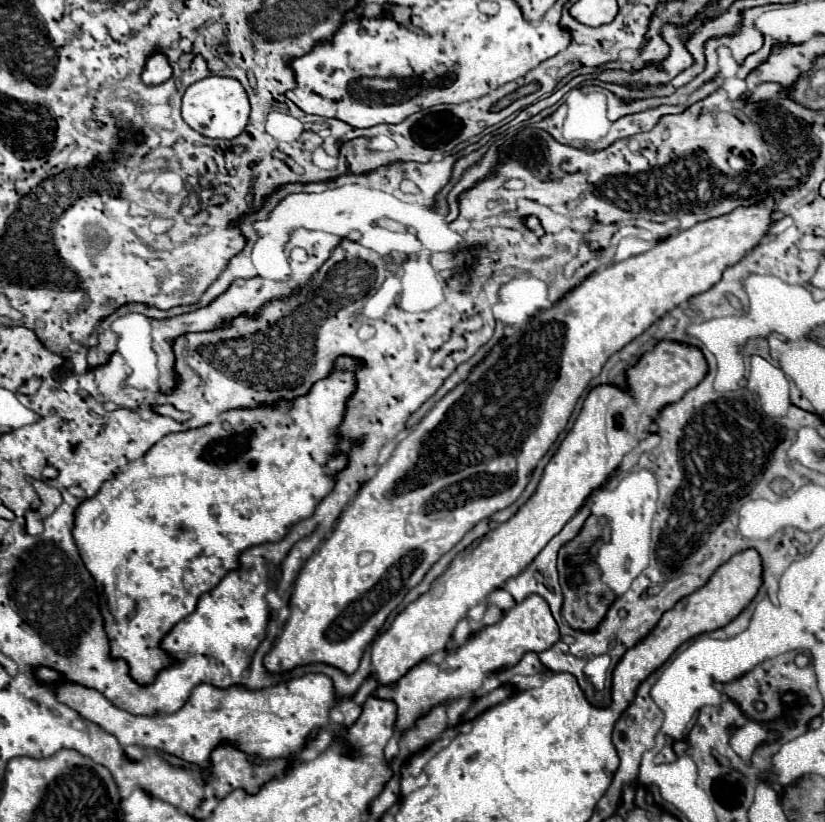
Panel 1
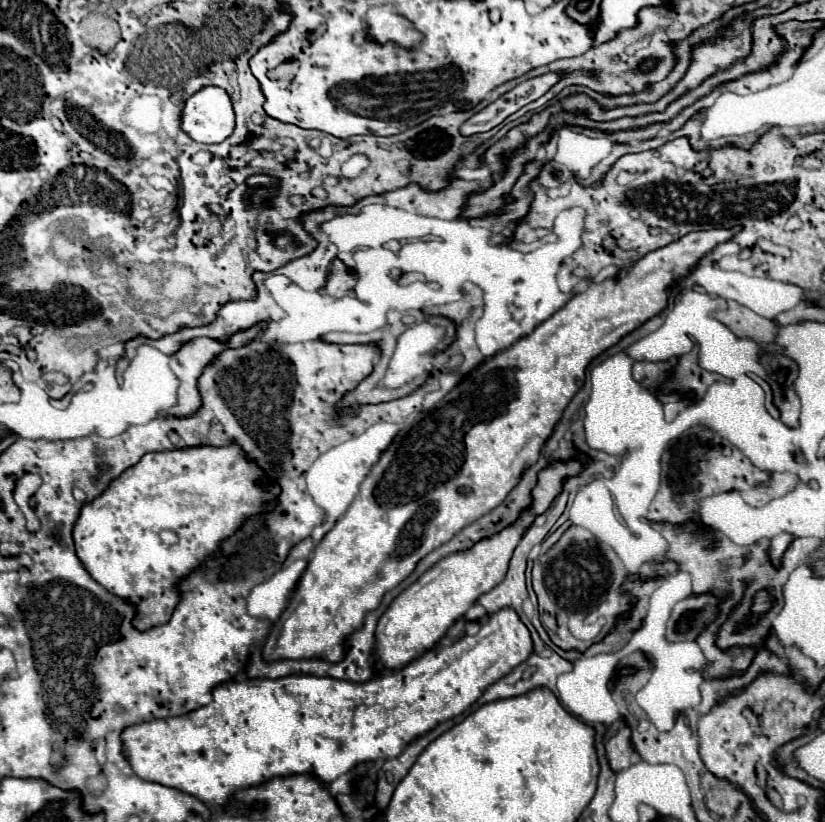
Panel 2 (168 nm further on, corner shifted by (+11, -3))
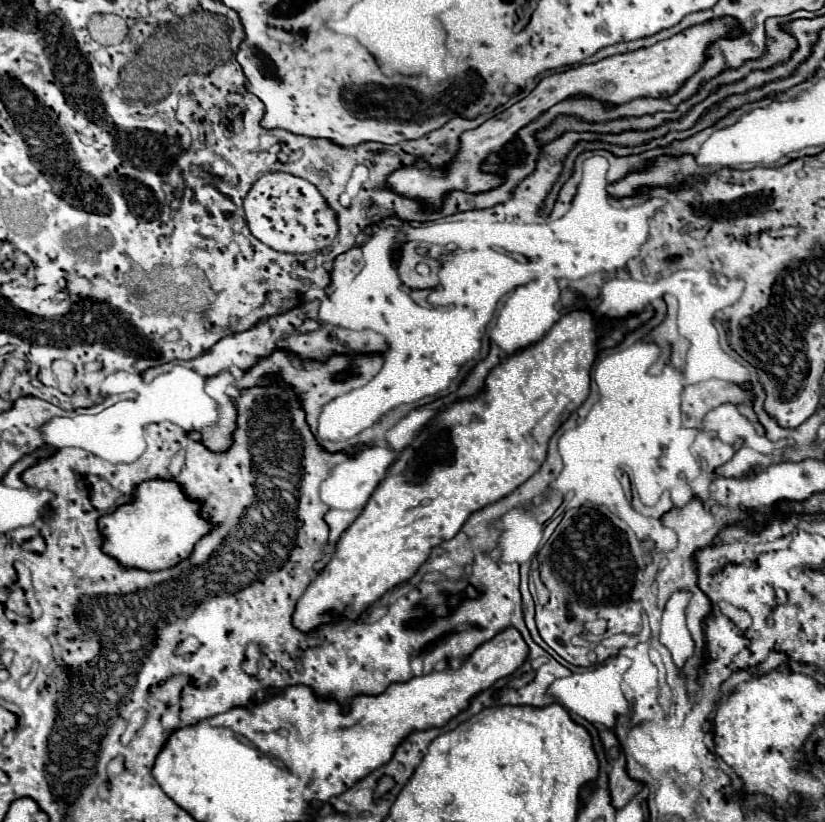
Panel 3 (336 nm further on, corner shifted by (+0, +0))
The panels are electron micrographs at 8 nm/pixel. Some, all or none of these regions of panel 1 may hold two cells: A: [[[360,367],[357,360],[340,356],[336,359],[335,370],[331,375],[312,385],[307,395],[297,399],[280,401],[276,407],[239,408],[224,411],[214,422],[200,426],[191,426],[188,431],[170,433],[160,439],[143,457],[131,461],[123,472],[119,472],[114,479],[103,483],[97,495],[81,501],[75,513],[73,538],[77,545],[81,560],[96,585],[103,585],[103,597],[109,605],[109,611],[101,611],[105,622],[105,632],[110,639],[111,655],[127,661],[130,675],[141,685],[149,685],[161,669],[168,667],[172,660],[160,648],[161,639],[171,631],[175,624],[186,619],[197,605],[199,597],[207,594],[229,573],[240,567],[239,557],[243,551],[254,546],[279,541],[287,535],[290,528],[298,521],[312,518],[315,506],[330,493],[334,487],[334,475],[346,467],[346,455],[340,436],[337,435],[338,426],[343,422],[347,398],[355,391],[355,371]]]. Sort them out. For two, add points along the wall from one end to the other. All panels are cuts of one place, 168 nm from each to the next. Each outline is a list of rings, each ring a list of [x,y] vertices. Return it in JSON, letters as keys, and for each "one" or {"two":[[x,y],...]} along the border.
{"A":"one"}

